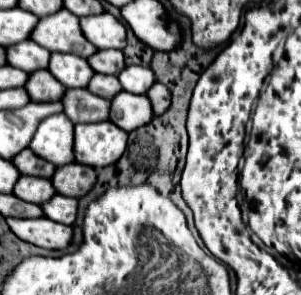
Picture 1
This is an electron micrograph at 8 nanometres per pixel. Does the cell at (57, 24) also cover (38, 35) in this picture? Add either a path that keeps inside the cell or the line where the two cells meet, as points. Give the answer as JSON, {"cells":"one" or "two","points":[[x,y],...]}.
{"cells":"one","points":[[46,25]]}

